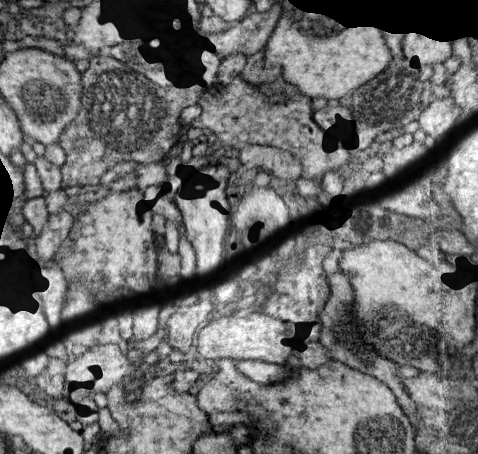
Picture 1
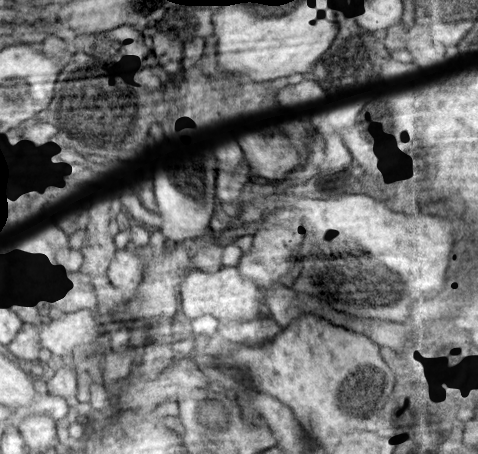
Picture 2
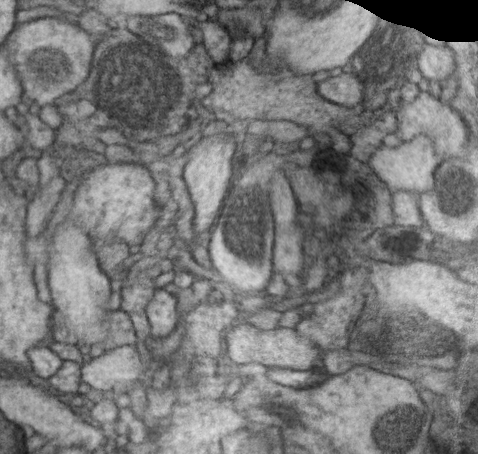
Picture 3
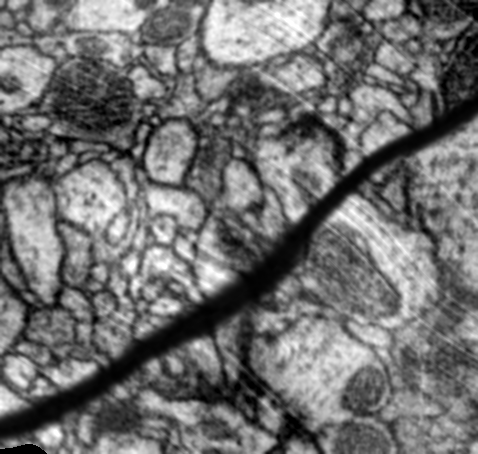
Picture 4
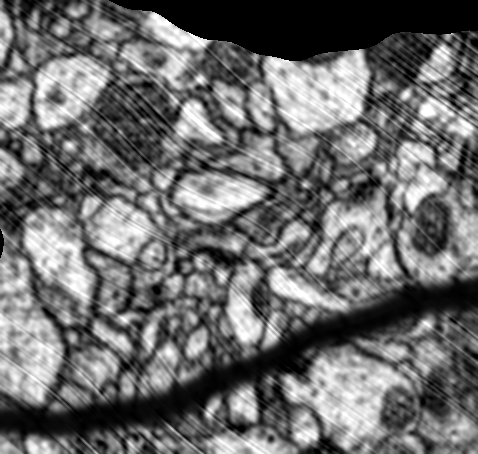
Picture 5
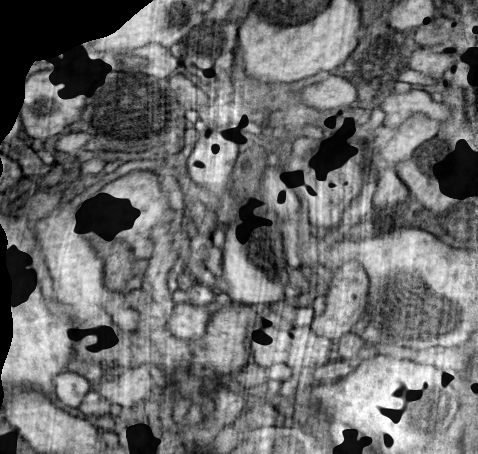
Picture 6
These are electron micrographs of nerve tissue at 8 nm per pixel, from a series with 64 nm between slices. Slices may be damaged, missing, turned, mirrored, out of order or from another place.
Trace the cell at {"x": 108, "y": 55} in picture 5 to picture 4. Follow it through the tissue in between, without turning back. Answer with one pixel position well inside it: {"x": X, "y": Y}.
{"x": 46, "y": 43}

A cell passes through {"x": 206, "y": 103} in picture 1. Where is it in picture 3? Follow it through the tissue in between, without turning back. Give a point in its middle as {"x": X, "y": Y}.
{"x": 285, "y": 96}

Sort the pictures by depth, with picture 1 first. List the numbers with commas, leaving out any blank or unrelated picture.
1, 3, 2, 6, 4, 5

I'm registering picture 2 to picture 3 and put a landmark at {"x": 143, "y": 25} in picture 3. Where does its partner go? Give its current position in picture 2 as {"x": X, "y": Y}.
{"x": 97, "y": 45}

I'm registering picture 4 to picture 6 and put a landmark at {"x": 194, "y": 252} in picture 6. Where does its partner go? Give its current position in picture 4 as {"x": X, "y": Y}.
{"x": 155, "y": 262}

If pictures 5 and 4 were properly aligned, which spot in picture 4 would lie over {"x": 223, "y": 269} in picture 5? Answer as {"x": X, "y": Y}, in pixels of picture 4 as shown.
{"x": 190, "y": 245}

